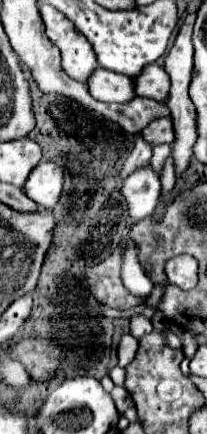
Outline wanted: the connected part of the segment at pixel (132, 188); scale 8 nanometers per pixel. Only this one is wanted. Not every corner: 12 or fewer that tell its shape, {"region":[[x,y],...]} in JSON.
{"region":[[145,164],[121,192],[129,220],[153,214],[161,192],[159,174]]}

